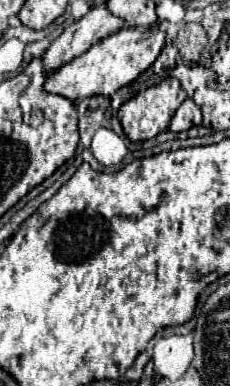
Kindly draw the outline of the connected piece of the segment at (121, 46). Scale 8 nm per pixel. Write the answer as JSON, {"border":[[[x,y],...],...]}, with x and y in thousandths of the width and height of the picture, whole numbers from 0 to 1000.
{"border":[[[526,75],[491,91],[465,91],[430,111],[413,111],[387,132],[343,142],[335,153],[309,153],[300,163],[274,163],[248,184],[222,184],[196,205],[196,236],[274,246],[291,256],[361,256],[361,251],[404,251],[404,246],[457,246],[474,251],[500,241],[517,225],[561,220],[587,210],[700,137],[717,122],[726,96],[691,75]]]}

